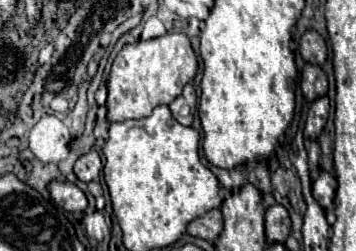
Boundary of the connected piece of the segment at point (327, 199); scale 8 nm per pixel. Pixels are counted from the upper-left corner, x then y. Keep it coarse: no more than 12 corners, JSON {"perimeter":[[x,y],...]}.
{"perimeter":[[322,171],[312,195],[322,209],[334,207],[336,179]]}

